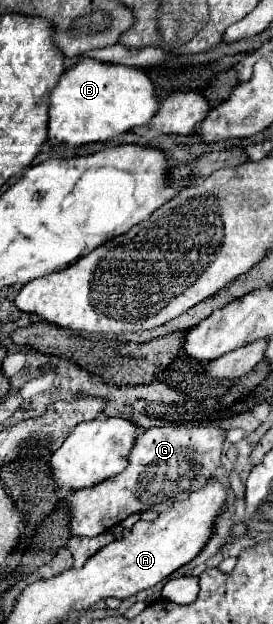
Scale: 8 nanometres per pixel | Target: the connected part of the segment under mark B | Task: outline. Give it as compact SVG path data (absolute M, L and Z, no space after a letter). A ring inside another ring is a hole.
M82 58L66 68L50 92L48 140L66 146L108 142L126 130L148 124L158 112L158 106L156 86L144 68L126 68L122 64L102 64L102 60Z

